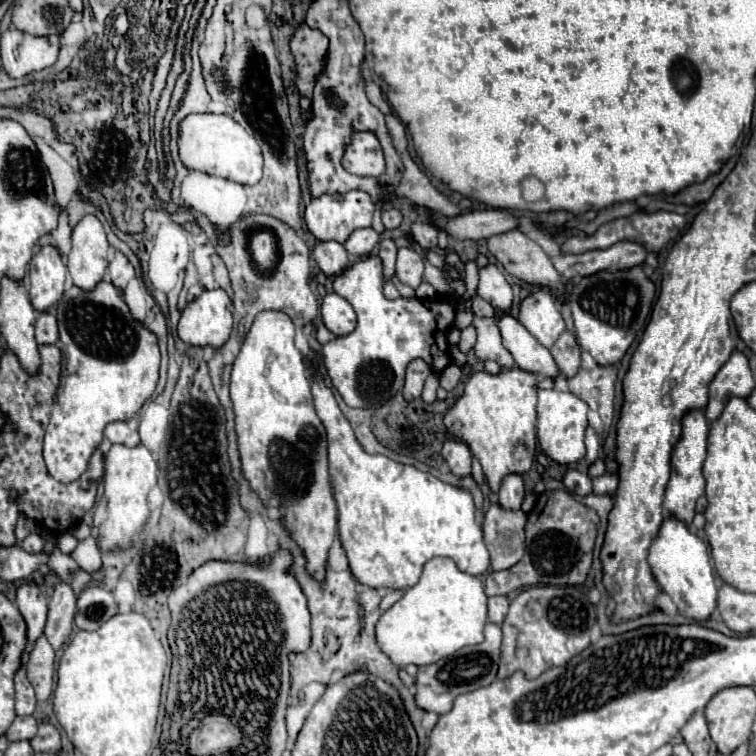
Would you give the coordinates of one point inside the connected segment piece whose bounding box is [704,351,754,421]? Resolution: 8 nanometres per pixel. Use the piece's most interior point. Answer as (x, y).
(735, 379)

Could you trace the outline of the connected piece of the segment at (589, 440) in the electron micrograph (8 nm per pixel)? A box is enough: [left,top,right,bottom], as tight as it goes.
[586,427,600,465]

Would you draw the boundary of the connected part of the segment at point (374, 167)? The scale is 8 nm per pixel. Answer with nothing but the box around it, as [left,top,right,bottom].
[342,133,384,177]

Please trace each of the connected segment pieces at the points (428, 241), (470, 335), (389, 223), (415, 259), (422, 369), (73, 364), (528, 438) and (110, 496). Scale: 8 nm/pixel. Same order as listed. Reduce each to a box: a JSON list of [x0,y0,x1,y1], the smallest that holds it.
[[412,223,438,251],[458,329,476,353],[382,209,402,229],[396,247,424,289],[404,359,430,401],[44,281,160,483],[444,369,536,493],[93,445,158,551]]

